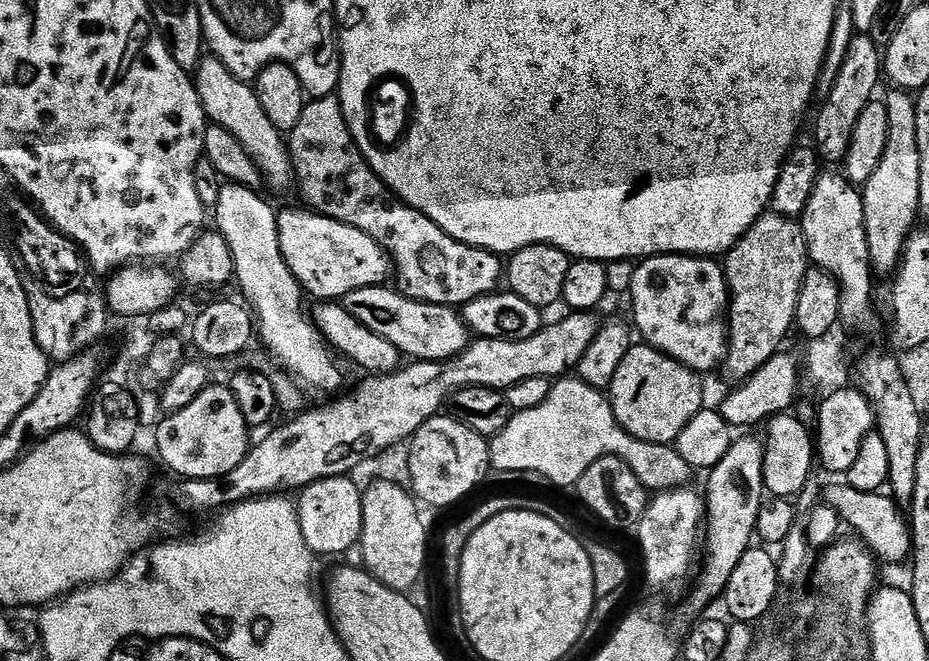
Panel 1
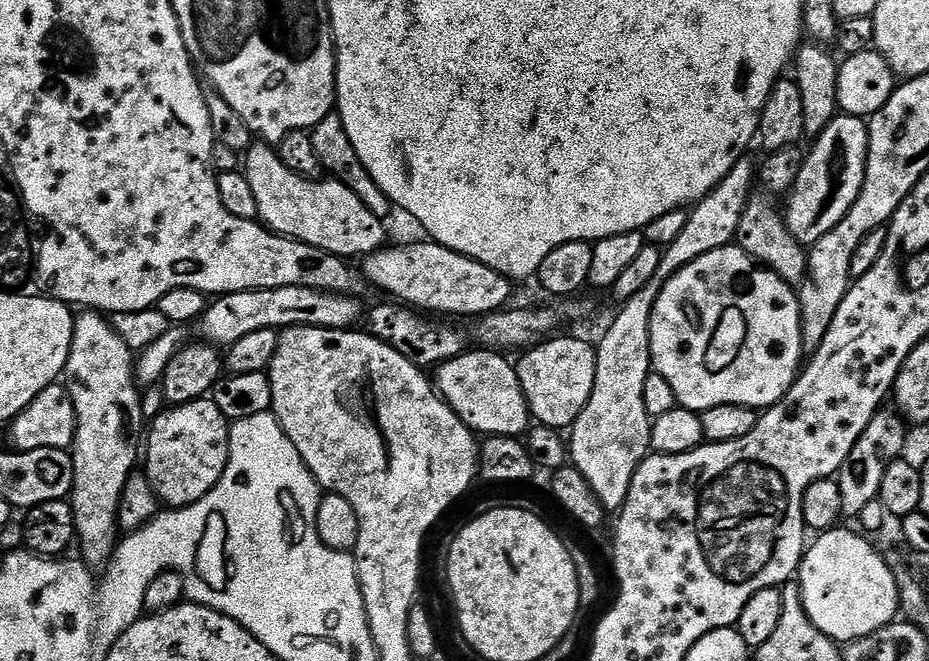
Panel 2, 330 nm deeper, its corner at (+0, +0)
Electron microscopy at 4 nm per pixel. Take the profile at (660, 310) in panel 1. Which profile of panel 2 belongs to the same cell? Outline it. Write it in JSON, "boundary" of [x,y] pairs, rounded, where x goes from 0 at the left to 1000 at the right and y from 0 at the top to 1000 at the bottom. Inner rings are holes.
{"boundary":[[[791,372],[764,378],[764,384],[756,384],[756,390],[749,390],[747,396],[743,396],[734,408],[727,411],[716,427],[715,436],[708,448],[708,457],[704,463],[700,505],[703,558],[708,566],[713,566],[713,572],[717,572],[717,578],[721,578],[721,584],[728,598],[729,613],[733,617],[742,617],[744,623],[750,626],[756,626],[769,614],[781,614],[783,611],[803,614],[815,620],[831,617],[839,605],[845,604],[848,592],[857,581],[857,573],[863,561],[863,546],[868,539],[861,451],[858,437],[835,411],[830,411],[827,405],[816,402],[815,395]]]}

